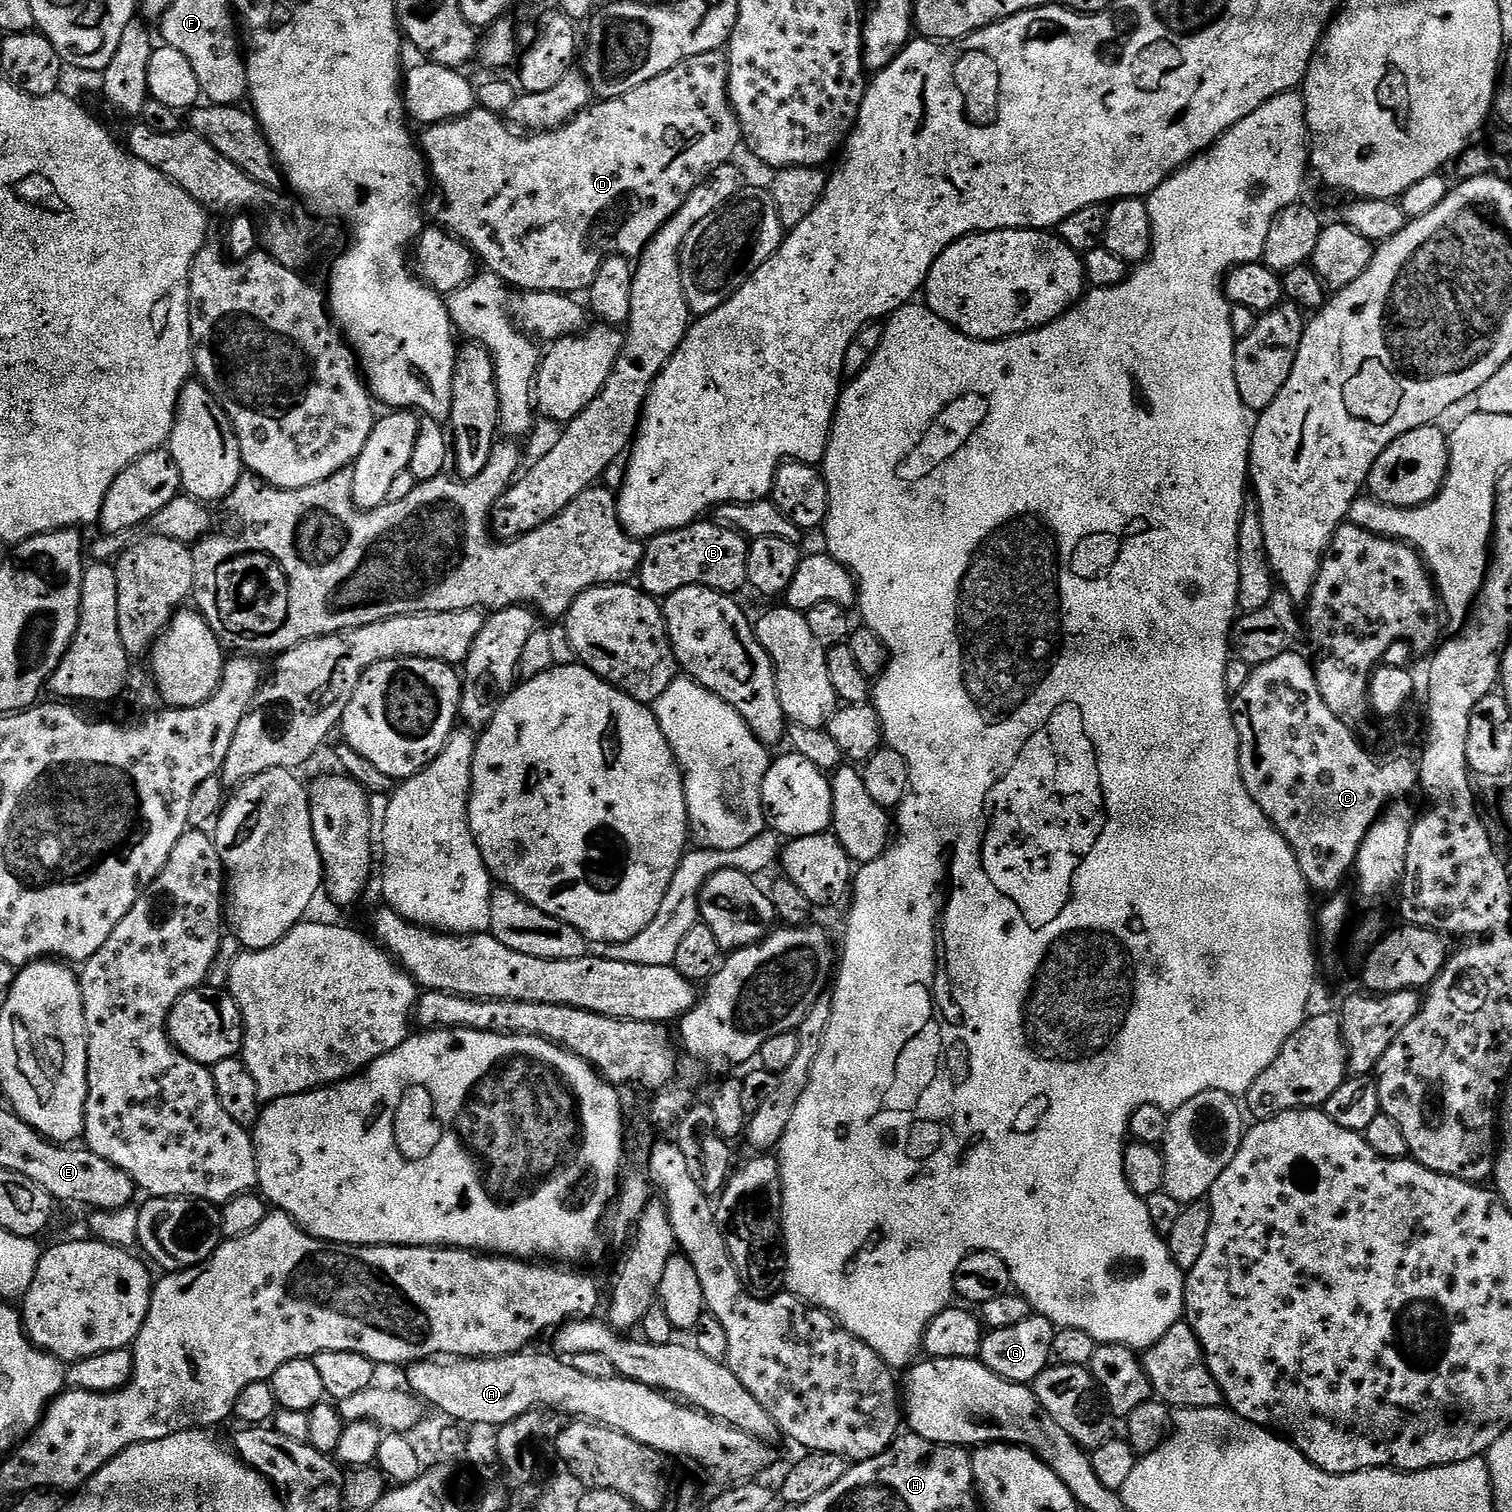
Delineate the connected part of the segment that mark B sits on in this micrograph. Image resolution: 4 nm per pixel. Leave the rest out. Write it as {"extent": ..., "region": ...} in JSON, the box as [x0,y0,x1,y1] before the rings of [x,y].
{"extent":[638,518,749,598],"region":[[[708,518],[701,519],[694,524],[688,524],[678,530],[663,532],[651,537],[644,544],[644,557],[638,573],[639,587],[653,598],[663,598],[682,590],[686,586],[694,586],[695,584],[703,588],[712,588],[716,592],[736,594],[736,591],[740,587],[743,589],[748,582],[748,571],[746,570],[748,546],[749,541],[742,533],[726,530]]]}

